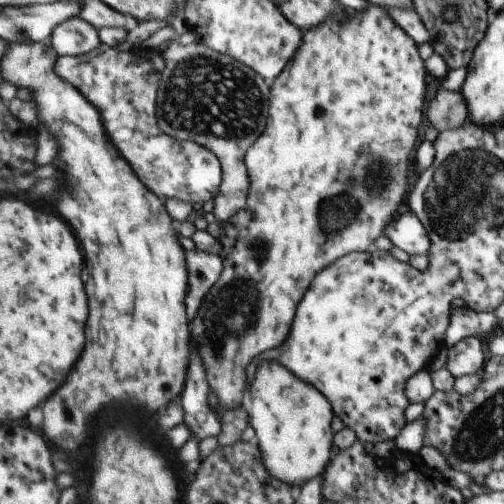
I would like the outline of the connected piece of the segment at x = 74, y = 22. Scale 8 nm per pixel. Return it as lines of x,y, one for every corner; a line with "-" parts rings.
82,16
64,20
52,32
49,42
60,56
82,55
101,46
99,30

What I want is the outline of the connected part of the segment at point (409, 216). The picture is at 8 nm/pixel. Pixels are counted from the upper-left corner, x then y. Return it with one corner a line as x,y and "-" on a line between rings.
405,210
384,224
384,235
392,246
397,246
408,255
425,255
431,240
421,224
411,211

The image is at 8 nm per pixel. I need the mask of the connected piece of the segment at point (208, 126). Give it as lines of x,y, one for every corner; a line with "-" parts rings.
197,40
190,45
182,46
172,42
164,52
166,67
160,80
160,90
157,97
157,120
161,130
178,141
195,141
212,150
221,161
224,170
224,181
220,193
214,198
213,214
221,222
229,221
239,210
247,206
247,196
251,188
249,170
245,166
247,150
259,140
259,136
267,128
269,118
269,86
253,67
232,58
231,55
221,54
205,43

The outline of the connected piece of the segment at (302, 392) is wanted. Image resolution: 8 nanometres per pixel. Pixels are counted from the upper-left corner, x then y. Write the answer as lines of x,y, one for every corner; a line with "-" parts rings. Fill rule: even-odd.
263,362
257,378
250,388
250,424
254,428
258,444
264,454
264,463
268,471
278,479
289,483
298,488
298,490
309,479
317,475
323,475
327,470
327,462
332,460
333,446
335,445
335,436
331,422
335,415
332,402
328,396
319,390
313,384
297,378
289,368
285,368
281,362

